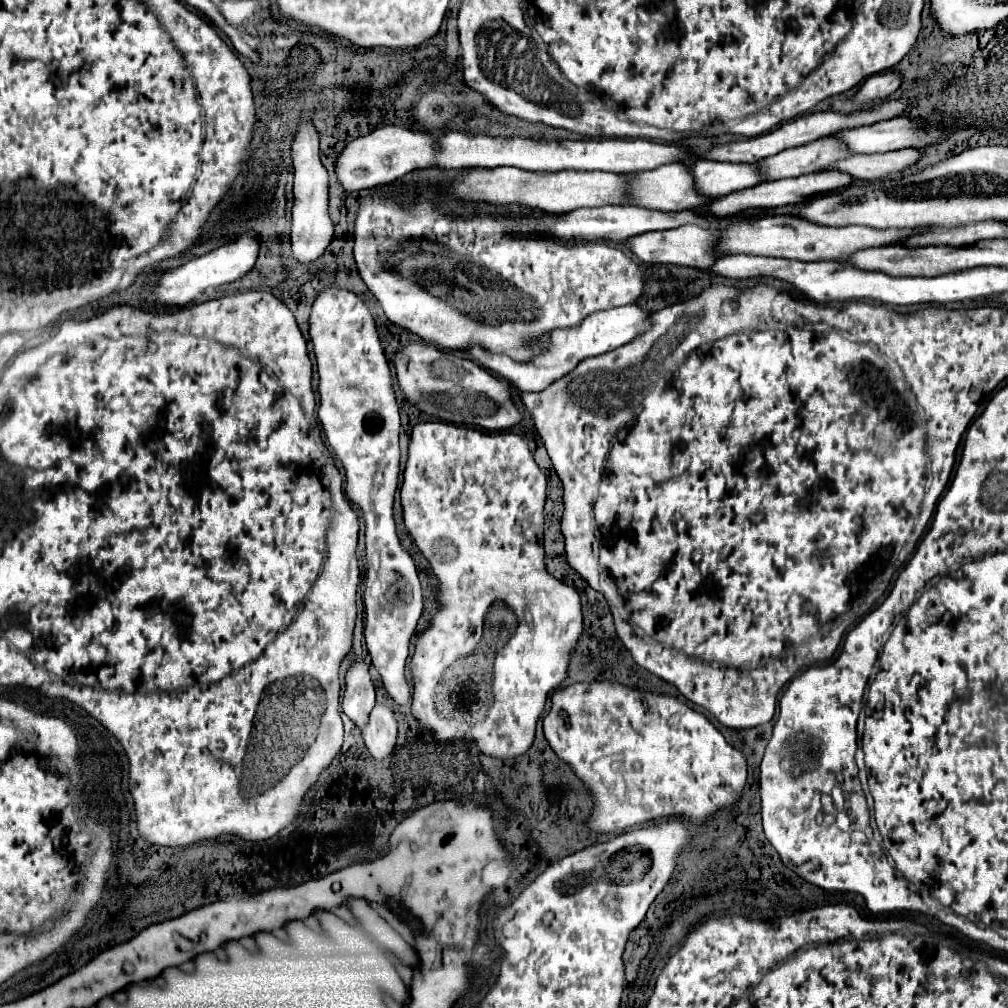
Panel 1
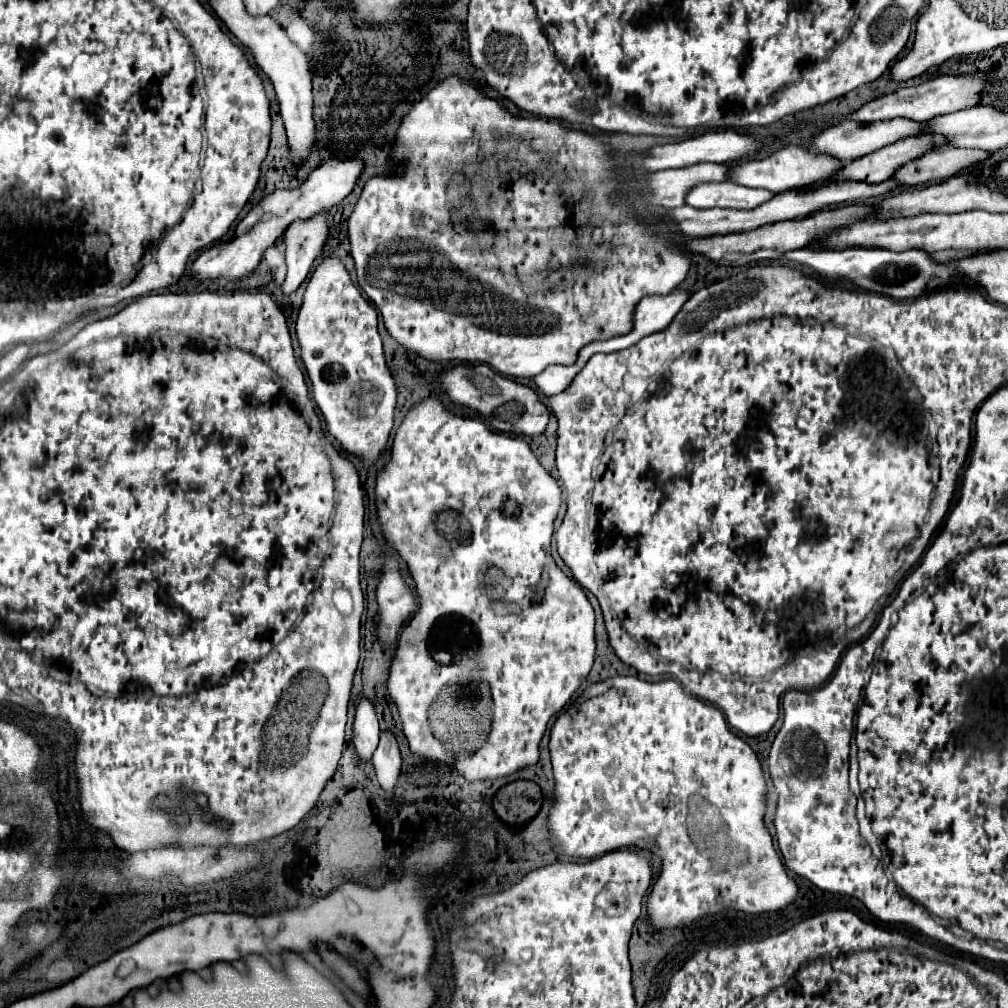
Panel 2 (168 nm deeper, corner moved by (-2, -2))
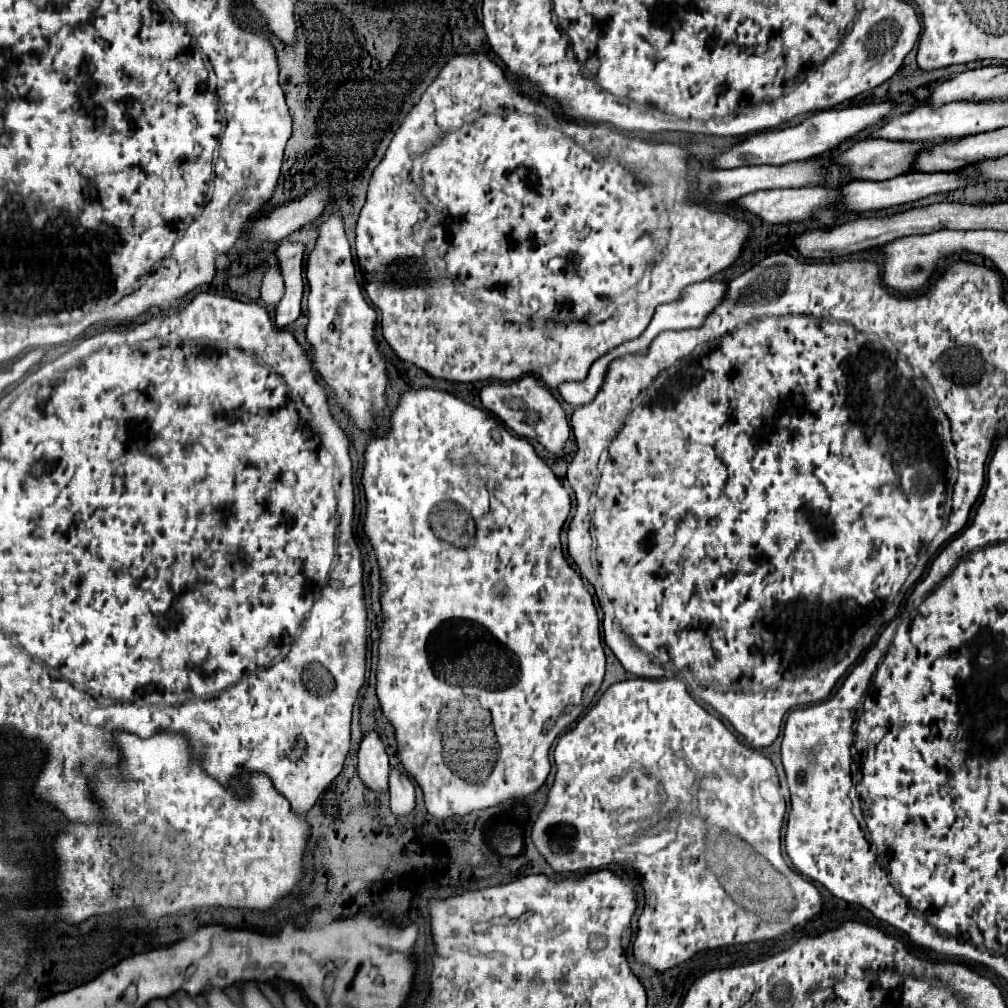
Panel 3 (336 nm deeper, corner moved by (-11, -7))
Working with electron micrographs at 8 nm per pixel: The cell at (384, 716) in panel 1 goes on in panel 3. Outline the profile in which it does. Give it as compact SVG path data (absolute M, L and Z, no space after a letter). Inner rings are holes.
M398 767L390 769L390 809L394 815L408 815L414 809L414 785Z

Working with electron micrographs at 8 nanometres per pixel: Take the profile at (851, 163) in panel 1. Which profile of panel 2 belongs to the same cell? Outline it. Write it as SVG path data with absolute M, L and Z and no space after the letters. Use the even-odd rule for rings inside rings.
M945 148L929 152L913 162L907 162L901 166L901 170L895 172L895 180L905 182L907 186L925 184L925 182L943 182L971 166L983 164L991 158L991 152L987 150L975 150L975 148Z

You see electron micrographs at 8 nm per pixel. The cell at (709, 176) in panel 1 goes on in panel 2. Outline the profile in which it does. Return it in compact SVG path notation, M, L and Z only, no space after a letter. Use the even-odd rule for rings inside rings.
M785 146L783 150L771 154L763 160L749 160L733 166L731 182L749 186L749 188L767 188L773 194L781 194L787 190L797 190L805 186L813 186L815 182L829 180L837 170L843 168L843 162L839 158L831 158L829 154L817 154L813 150L807 150L805 146Z

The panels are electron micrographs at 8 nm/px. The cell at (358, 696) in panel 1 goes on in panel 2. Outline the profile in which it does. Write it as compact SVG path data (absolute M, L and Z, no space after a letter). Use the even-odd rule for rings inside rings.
M365 698L357 704L351 742L353 742L359 758L363 762L369 762L375 748L377 748L377 742L379 742L379 722L377 722L373 704Z

